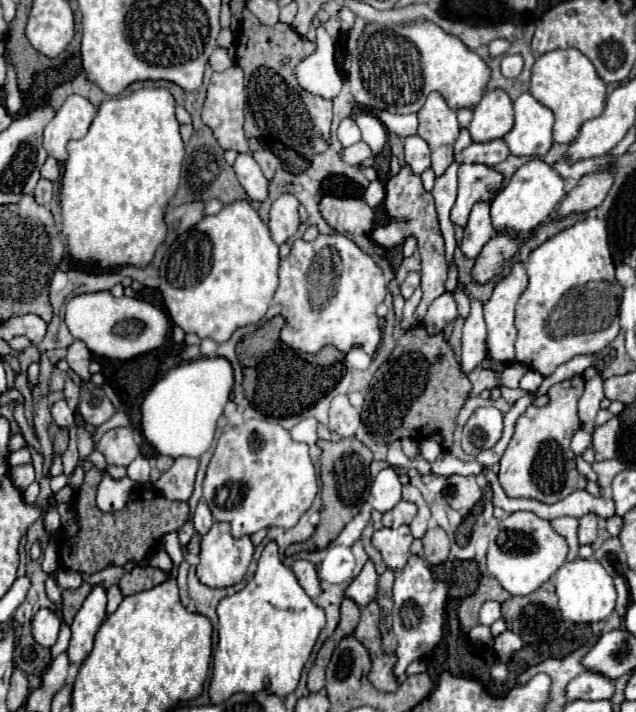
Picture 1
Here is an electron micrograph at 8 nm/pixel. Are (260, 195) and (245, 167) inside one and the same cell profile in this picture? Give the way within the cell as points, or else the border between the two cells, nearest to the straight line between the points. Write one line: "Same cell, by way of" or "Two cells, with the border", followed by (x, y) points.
Same cell, by way of (251, 178)

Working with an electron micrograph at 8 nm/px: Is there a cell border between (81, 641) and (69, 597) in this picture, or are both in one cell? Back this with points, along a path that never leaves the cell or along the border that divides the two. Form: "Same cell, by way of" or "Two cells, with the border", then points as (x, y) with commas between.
Two cells, with the border (70, 626), (76, 613), (82, 608), (86, 597), (89, 597), (89, 594), (92, 592), (93, 586)

